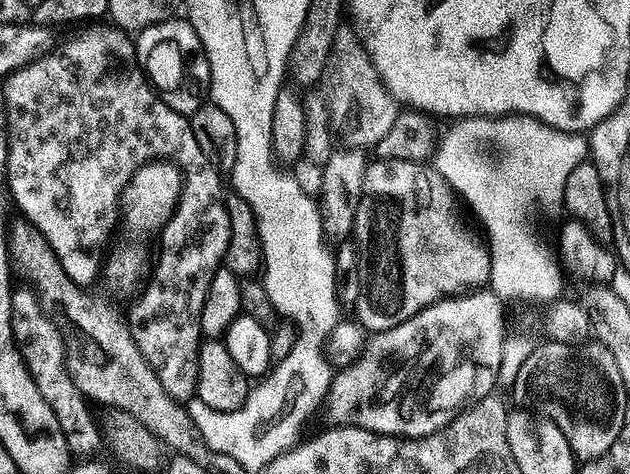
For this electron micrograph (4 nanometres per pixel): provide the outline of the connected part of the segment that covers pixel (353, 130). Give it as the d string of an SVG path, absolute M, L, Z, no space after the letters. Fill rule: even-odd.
M345 23L338 27L335 35L328 81L333 88L328 90L327 100L336 136L340 140L342 137L344 144L349 147L376 147L379 139L391 131L391 123L395 123L399 112L399 102L389 94L388 87L381 81L361 34Z

